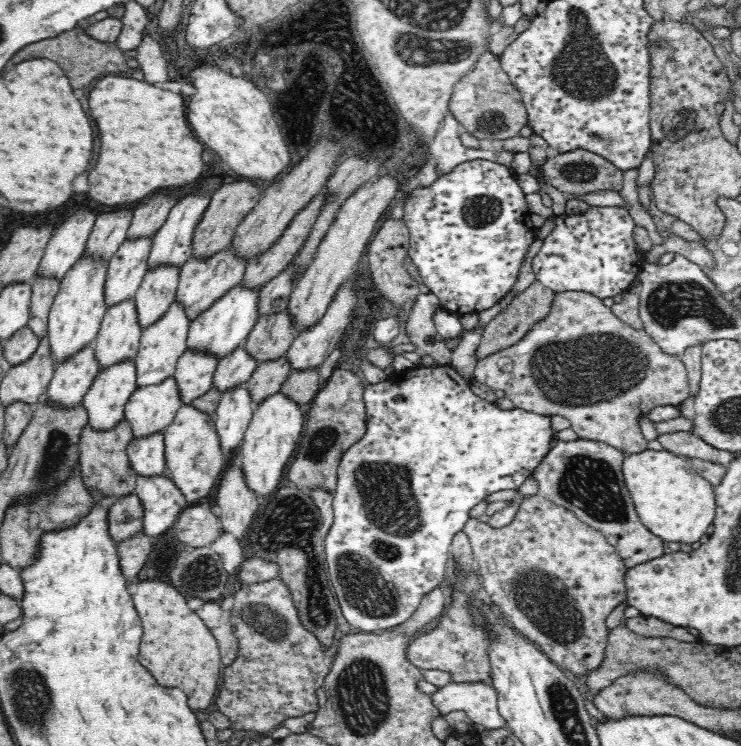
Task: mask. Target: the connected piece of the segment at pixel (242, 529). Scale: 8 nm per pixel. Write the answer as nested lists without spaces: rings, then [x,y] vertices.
[[[241,464],[226,466],[216,492],[216,504],[221,509],[219,522],[226,532],[232,532],[238,540],[244,538],[260,502],[260,494],[246,484]]]

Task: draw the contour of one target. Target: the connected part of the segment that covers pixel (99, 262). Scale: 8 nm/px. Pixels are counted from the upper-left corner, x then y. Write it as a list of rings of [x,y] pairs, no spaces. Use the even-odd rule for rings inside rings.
[[[84,252],[59,280],[61,283],[50,308],[47,328],[49,345],[57,362],[68,360],[86,344],[94,343],[108,308],[104,294],[108,265],[109,260]]]

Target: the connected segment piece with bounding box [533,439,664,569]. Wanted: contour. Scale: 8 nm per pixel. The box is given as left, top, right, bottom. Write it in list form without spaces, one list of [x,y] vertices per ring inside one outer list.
[[[577,439],[573,442],[556,442],[556,446],[552,447],[543,459],[544,462],[533,474],[539,493],[554,504],[571,510],[582,522],[600,530],[623,558],[626,568],[632,568],[664,554],[663,540],[649,532],[641,523],[635,509],[623,474],[624,452],[601,441]]]

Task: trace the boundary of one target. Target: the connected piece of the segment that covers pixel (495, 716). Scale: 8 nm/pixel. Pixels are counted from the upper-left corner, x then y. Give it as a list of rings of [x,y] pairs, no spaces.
[[[448,683],[430,694],[430,699],[440,714],[463,710],[485,730],[496,730],[507,723],[497,705],[497,690],[484,683]]]

